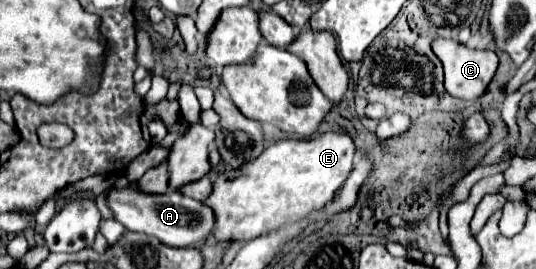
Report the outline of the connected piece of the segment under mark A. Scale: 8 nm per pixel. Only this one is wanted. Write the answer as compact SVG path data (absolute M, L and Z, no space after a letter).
M127 188L119 192L113 190L109 194L109 208L113 210L115 220L119 220L127 230L153 236L161 244L171 246L171 248L195 248L197 244L211 238L213 228L215 228L213 210L199 200L183 196L181 192L149 196L149 194L139 192L137 188Z

